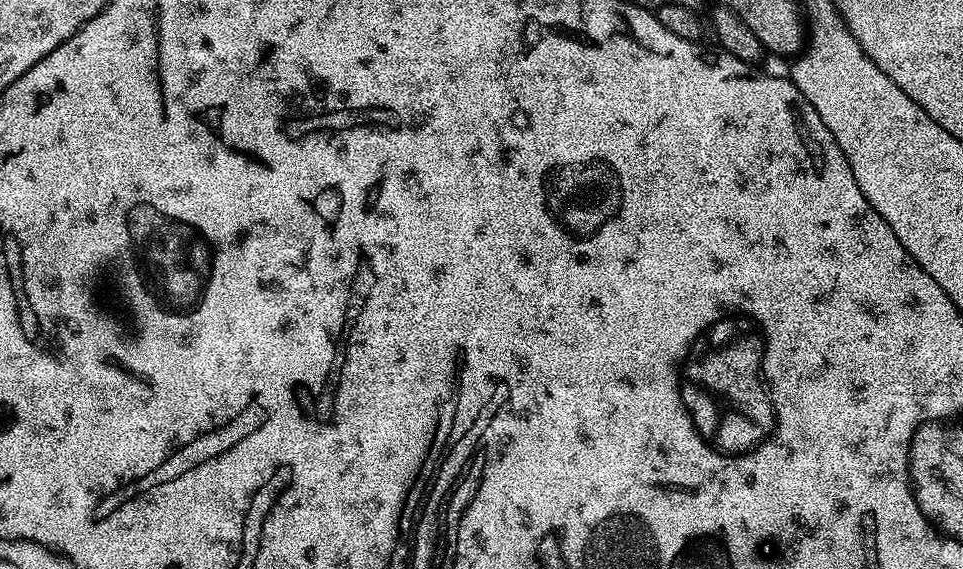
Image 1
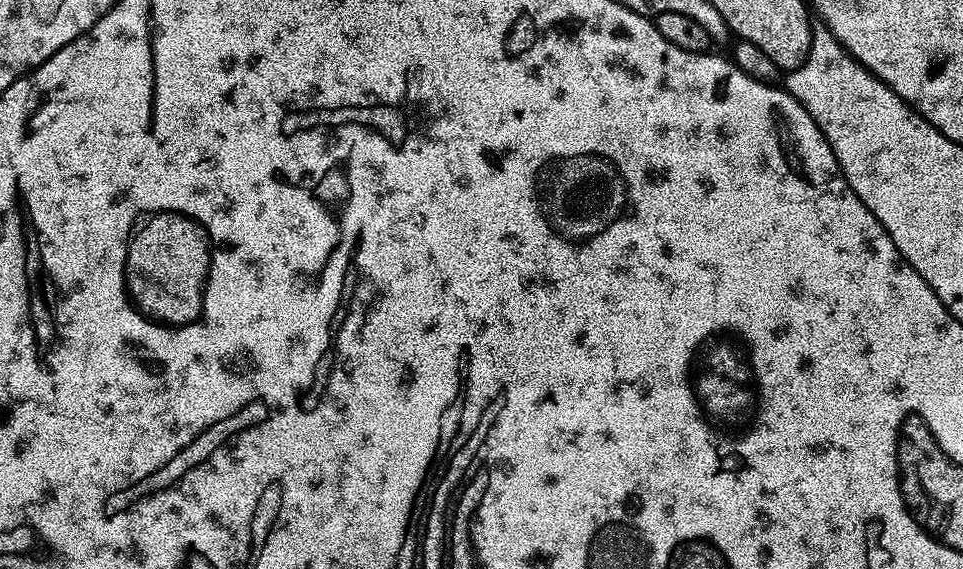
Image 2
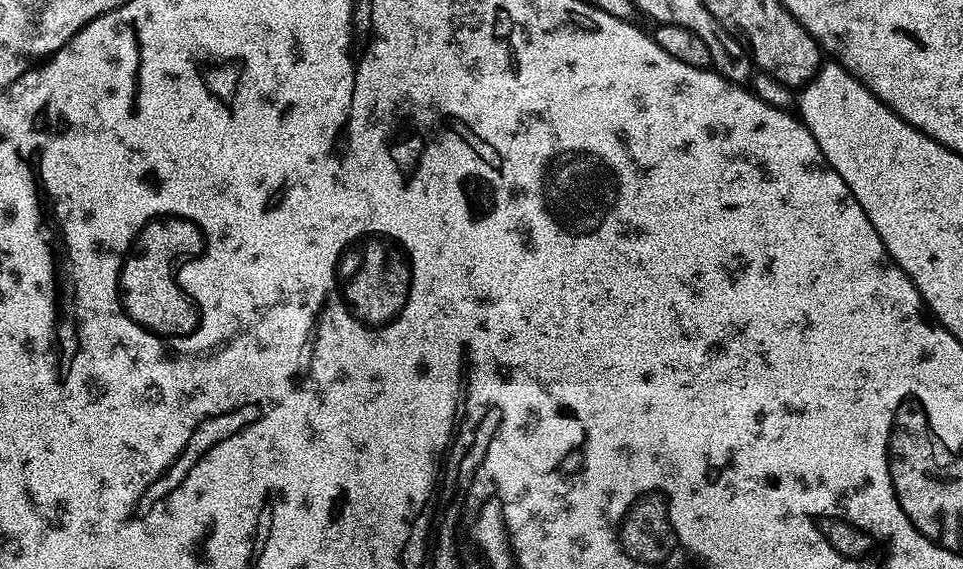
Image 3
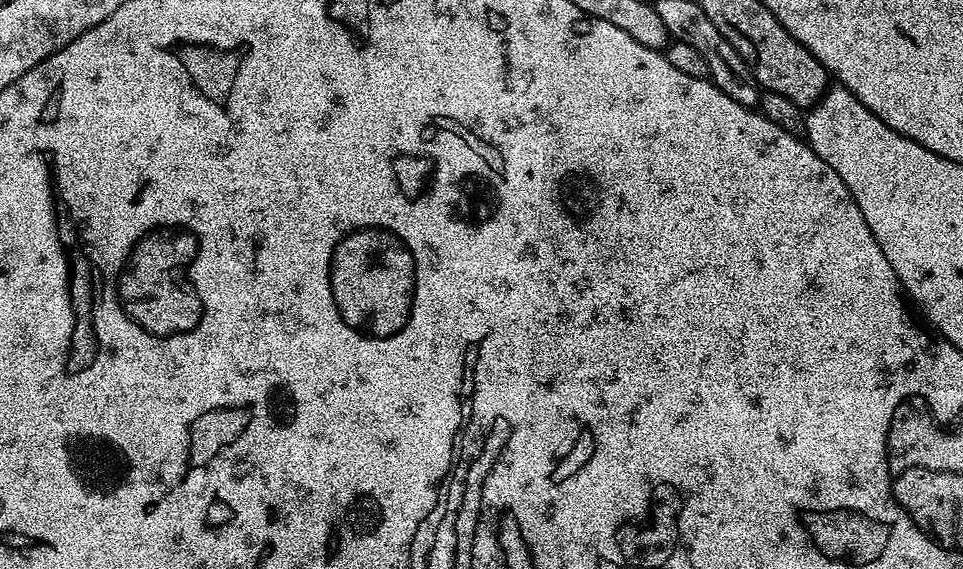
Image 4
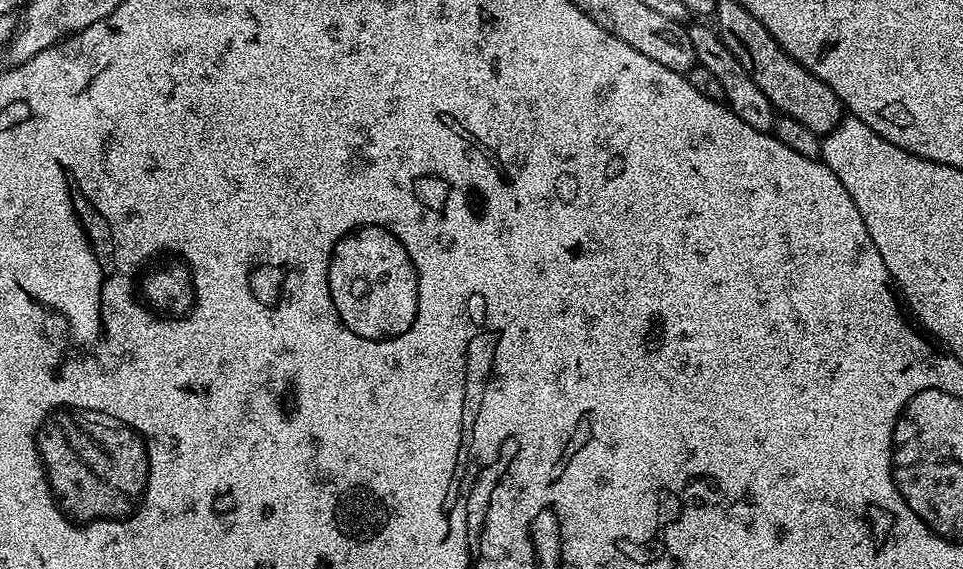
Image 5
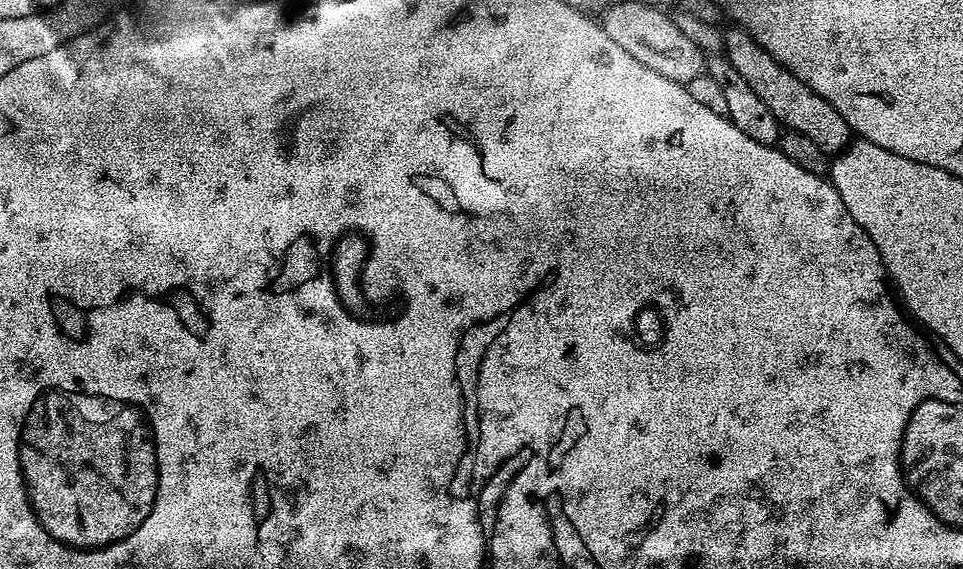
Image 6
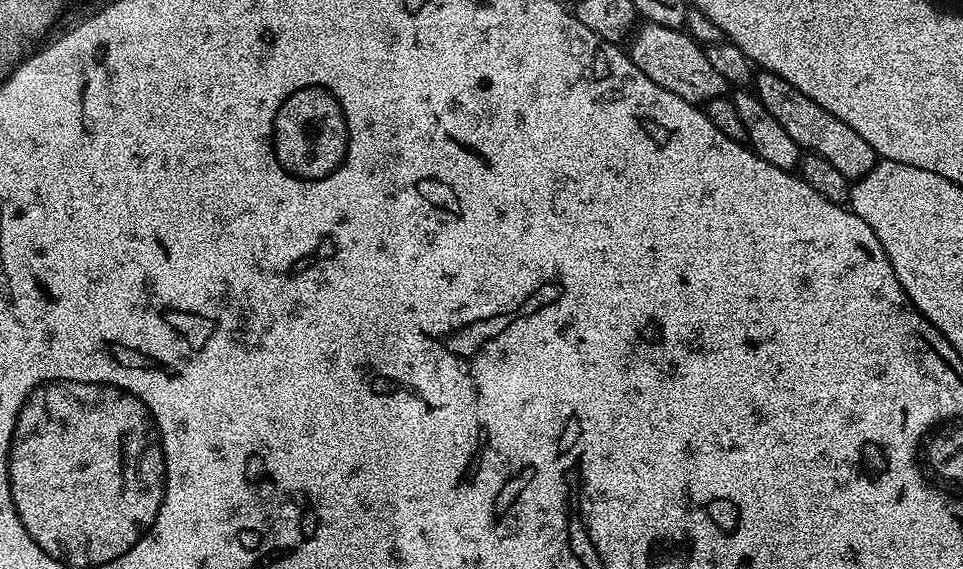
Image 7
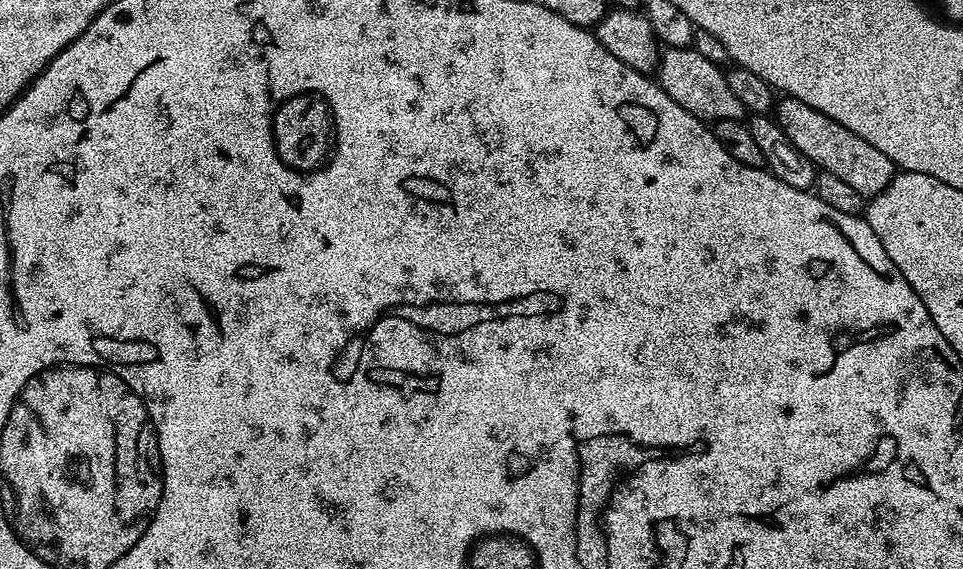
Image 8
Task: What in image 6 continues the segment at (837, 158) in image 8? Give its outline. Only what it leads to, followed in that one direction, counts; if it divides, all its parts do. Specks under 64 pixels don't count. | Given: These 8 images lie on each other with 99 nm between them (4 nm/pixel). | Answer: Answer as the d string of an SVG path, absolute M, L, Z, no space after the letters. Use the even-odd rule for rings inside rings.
M732 26L732 29L727 29L723 35L723 53L727 60L732 63L734 70L738 70L738 74L742 74L750 90L754 90L754 94L758 94L758 98L766 102L770 114L778 118L781 126L811 138L829 154L839 154L847 149L854 133L842 118L842 114L838 114L838 110L834 110L834 106L830 106L830 102L826 102L822 94L814 94L814 90L806 86L806 82L794 78L794 74L786 70L786 66L778 63L773 56L766 54L766 50L762 50L762 46L758 46L756 39L743 27Z

